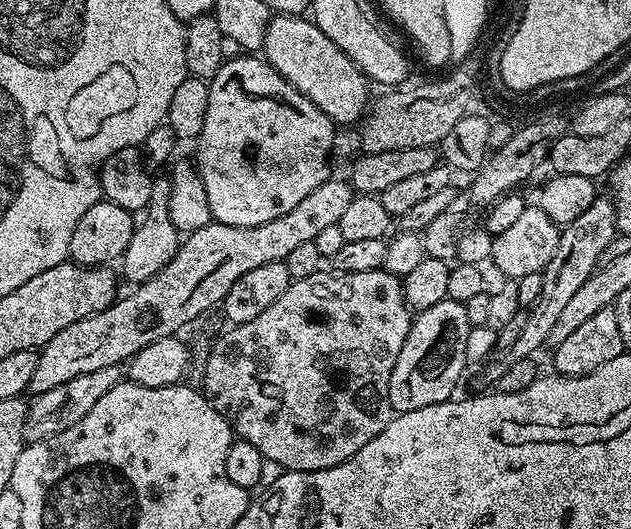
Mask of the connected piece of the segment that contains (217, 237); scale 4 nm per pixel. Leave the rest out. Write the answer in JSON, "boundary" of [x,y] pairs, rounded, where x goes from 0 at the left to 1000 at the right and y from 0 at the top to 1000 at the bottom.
{"boundary":[[[523,336],[499,352],[474,389],[455,397],[455,405],[442,405],[442,412],[429,412],[429,420],[417,420],[410,427],[360,427],[358,423],[334,422],[322,427],[322,435],[309,435],[298,440],[282,459],[277,488],[265,495],[252,518],[246,518],[238,529],[216,539],[209,548],[181,567],[170,586],[157,586],[157,594],[144,594],[138,601],[125,601],[125,609],[113,609],[101,624],[94,624],[81,647],[59,665],[55,703],[49,707],[49,718],[43,735],[48,750],[68,745],[70,739],[82,737],[100,722],[125,709],[143,707],[144,701],[158,699],[163,692],[182,692],[198,688],[227,654],[239,654],[239,647],[257,643],[266,635],[281,635],[285,620],[293,620],[311,597],[323,594],[330,582],[338,582],[355,569],[360,548],[391,518],[391,510],[404,510],[404,503],[417,503],[423,495],[452,491],[461,473],[474,467],[474,457],[493,457],[518,427],[531,427],[537,412],[544,412],[550,399],[550,388],[559,380],[561,361],[545,338]]]}

